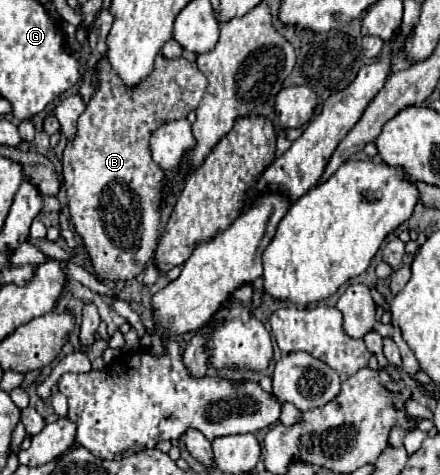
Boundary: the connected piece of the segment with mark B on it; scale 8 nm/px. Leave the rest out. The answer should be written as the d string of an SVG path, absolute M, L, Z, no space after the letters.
M163 54L155 58L155 70L147 76L147 80L135 88L123 86L121 78L113 72L107 58L99 62L97 74L99 90L79 118L75 140L69 142L63 152L63 182L69 200L71 224L83 238L85 250L91 256L97 276L105 280L133 280L139 272L145 270L145 264L153 256L159 240L159 196L165 172L151 158L151 132L167 120L187 118L187 114L201 102L201 96L207 88L207 78L193 62L187 62L185 58L169 60Z

